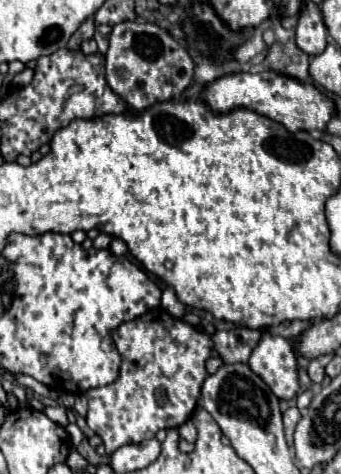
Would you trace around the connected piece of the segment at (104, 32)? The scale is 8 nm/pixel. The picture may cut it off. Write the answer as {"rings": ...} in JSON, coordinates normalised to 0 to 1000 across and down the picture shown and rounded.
{"rings":[[[287,53],[287,57],[282,57],[276,82],[282,82],[282,91],[287,91],[287,108],[293,108],[293,112],[305,112],[311,99],[317,99],[317,74],[323,74],[323,65],[328,65],[323,53]]]}

